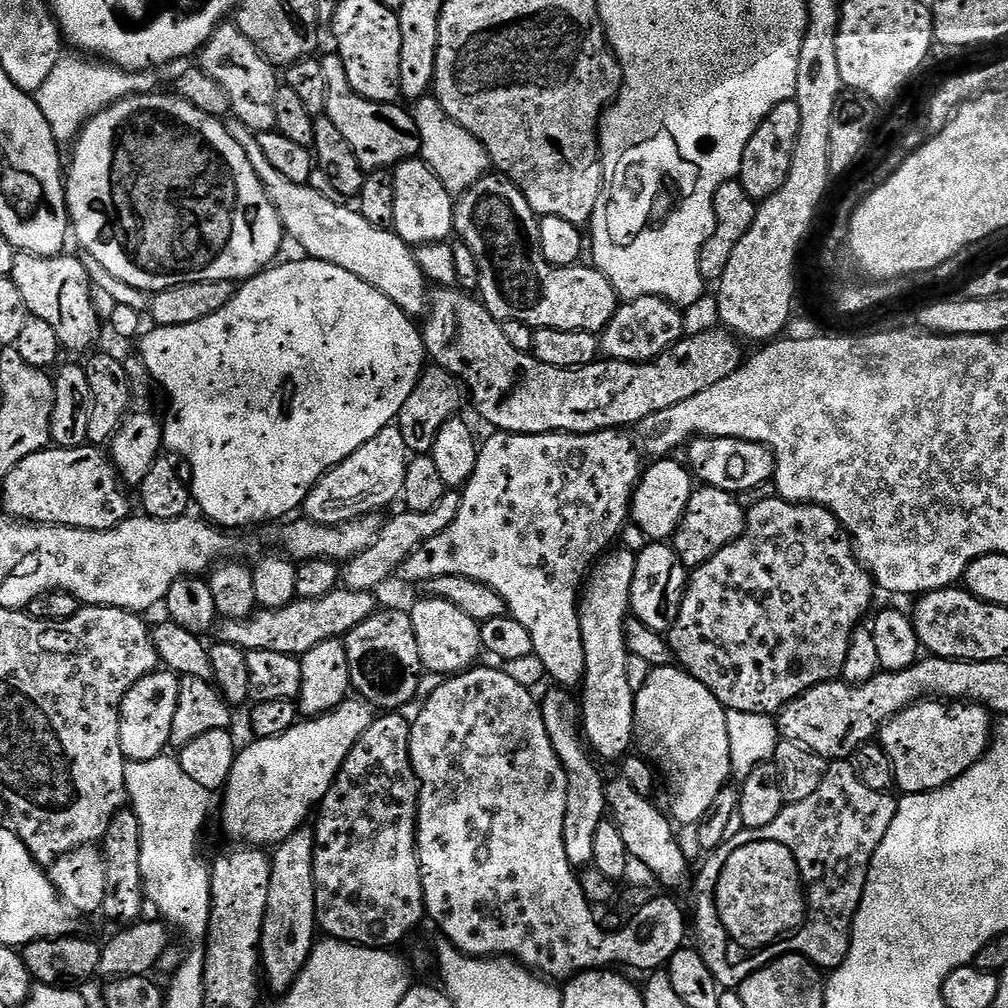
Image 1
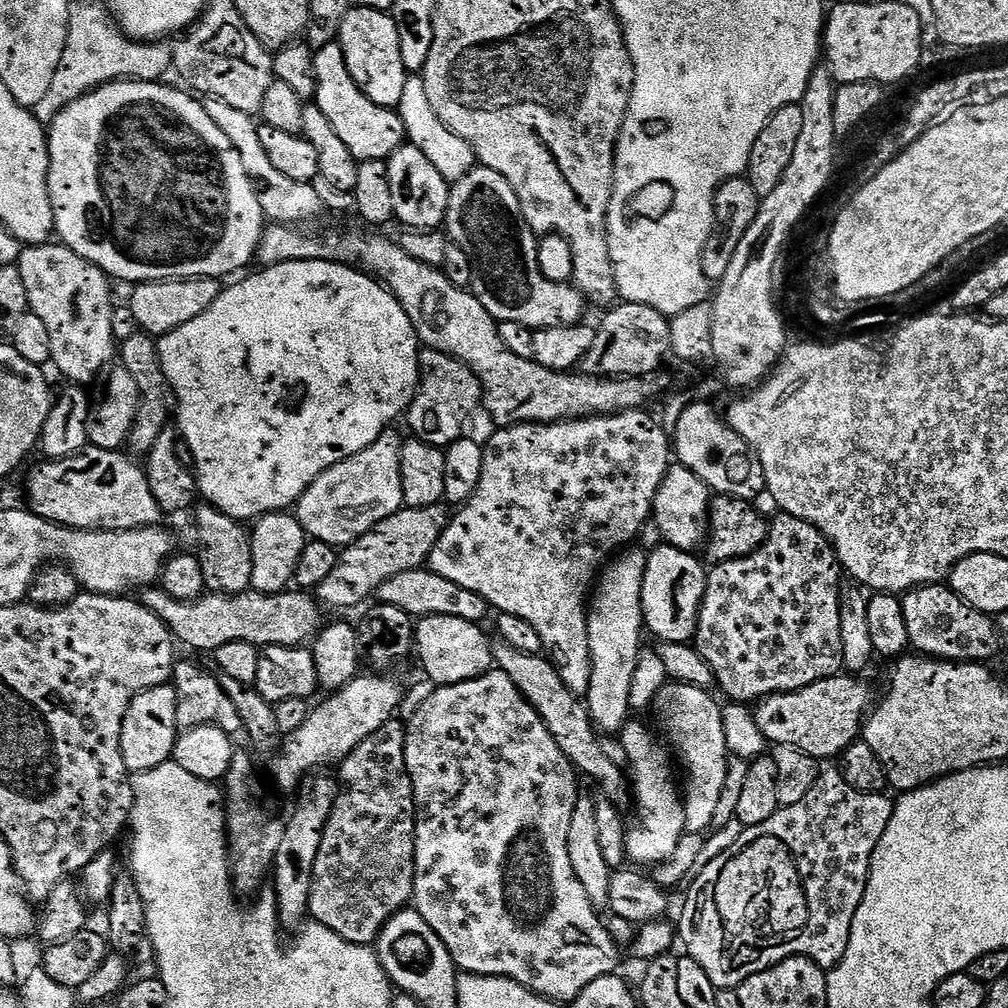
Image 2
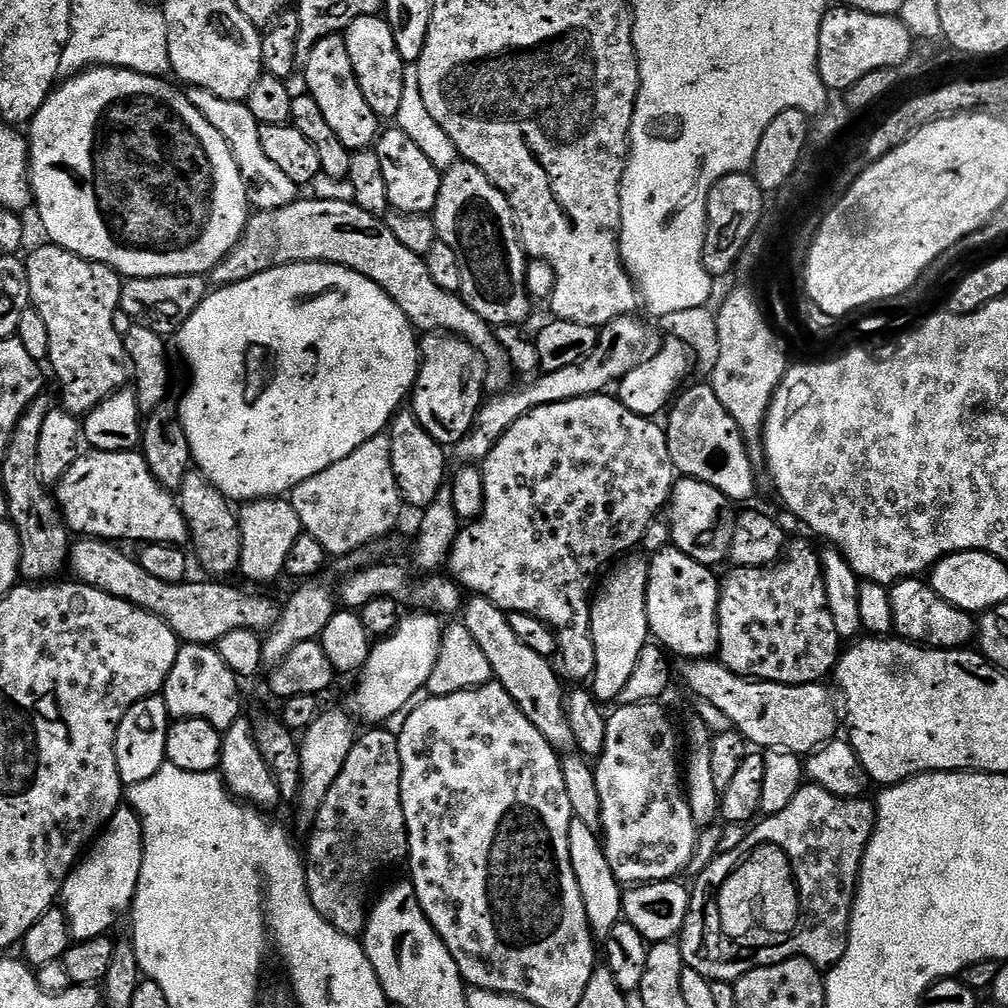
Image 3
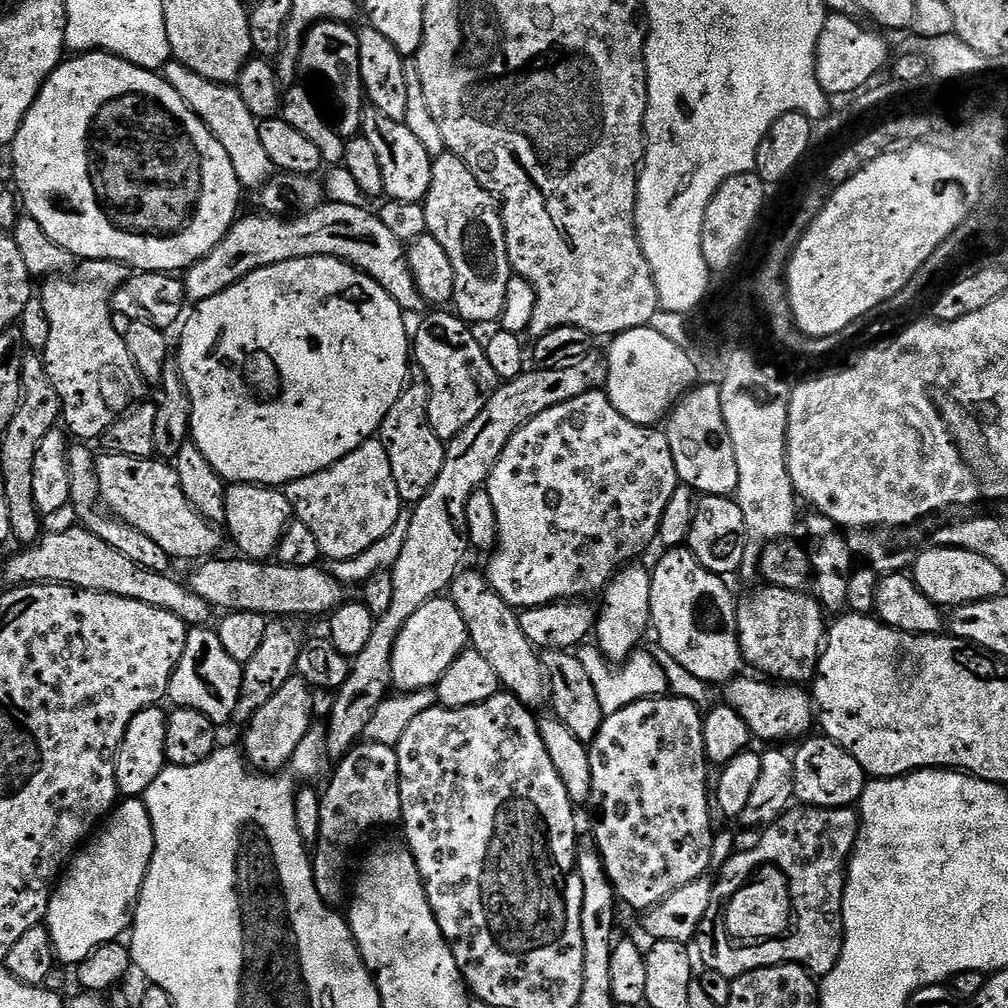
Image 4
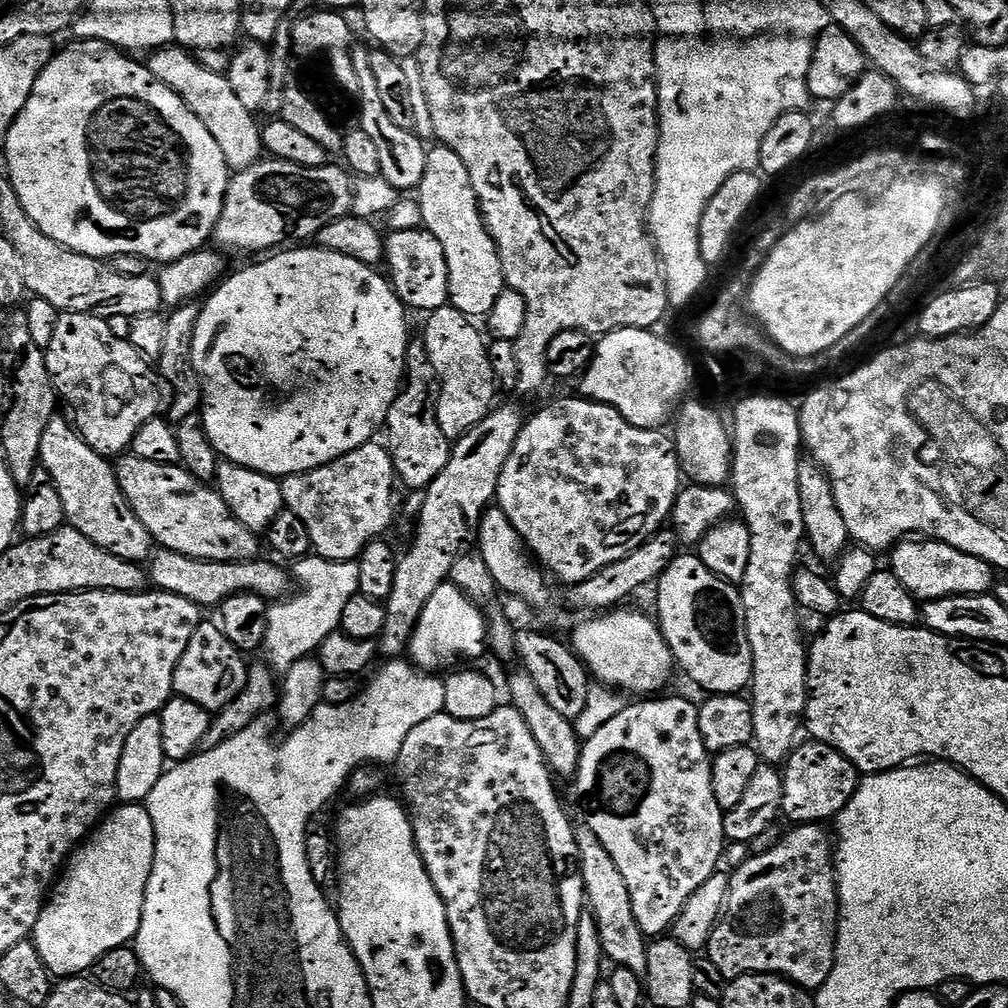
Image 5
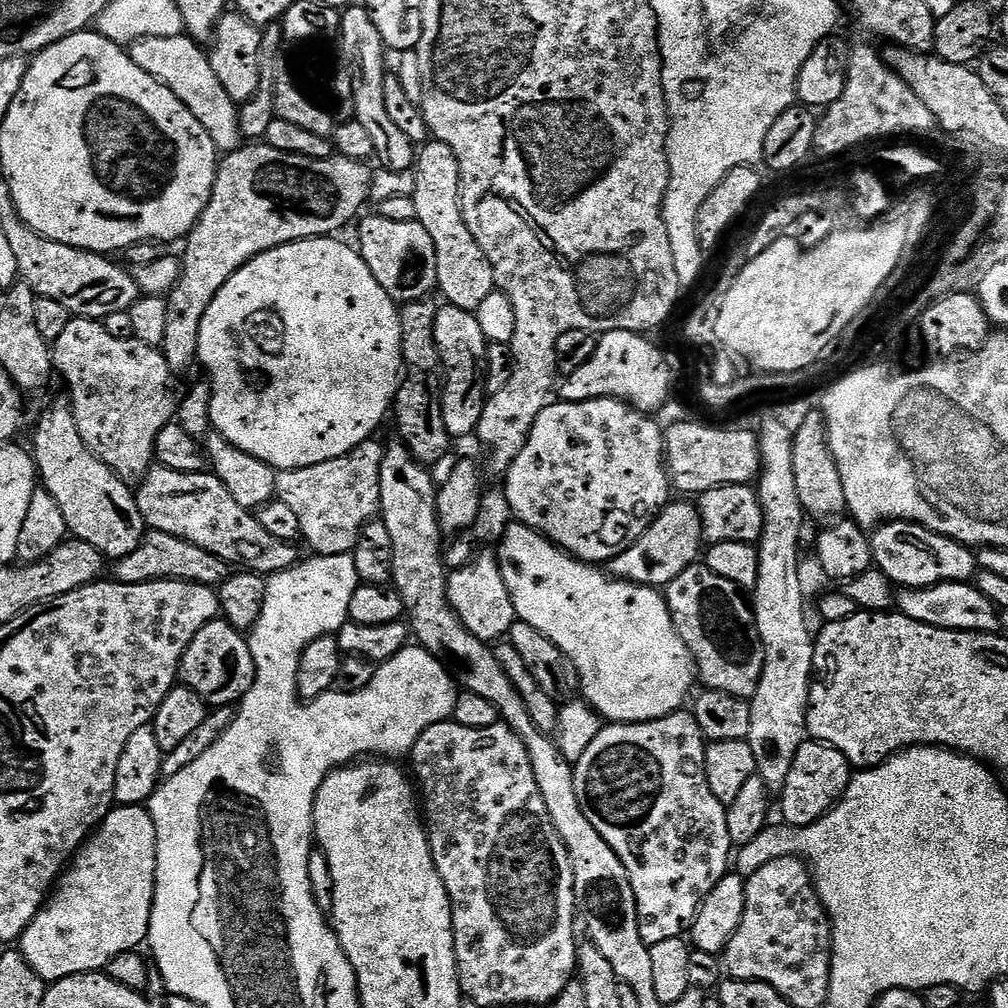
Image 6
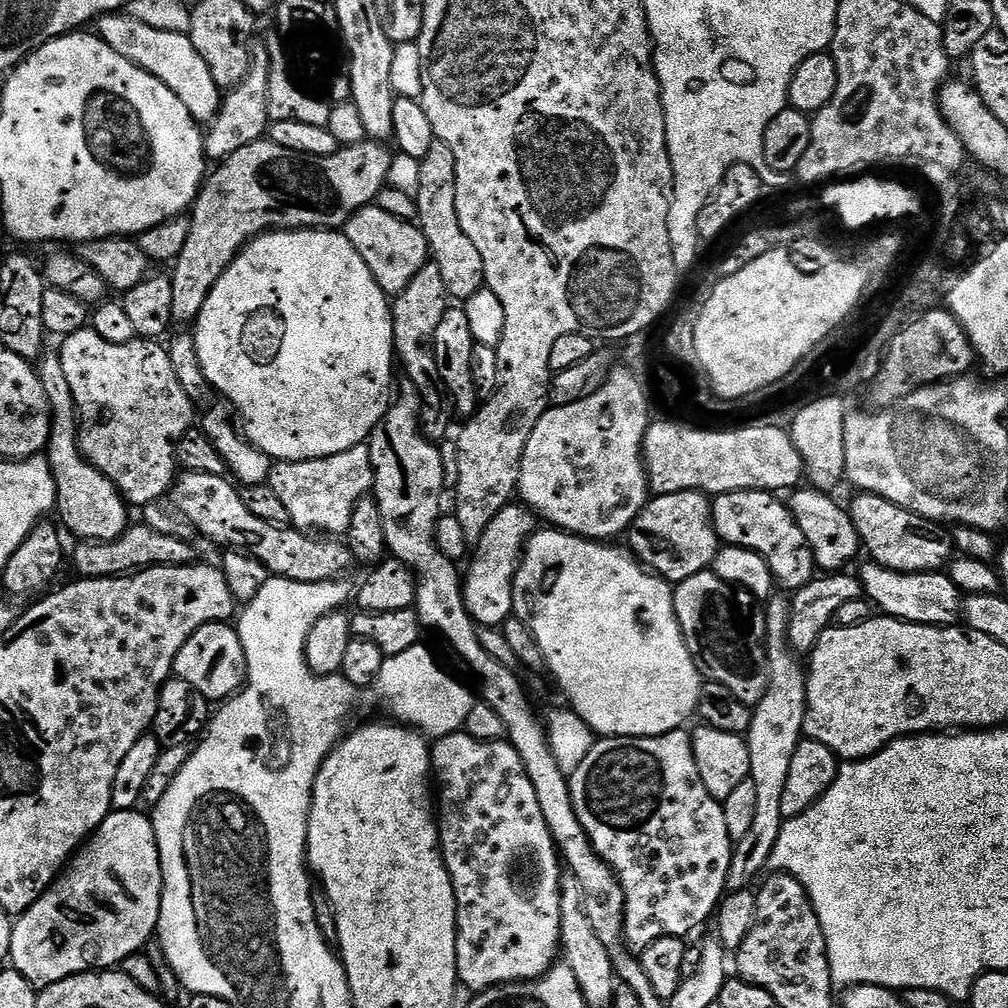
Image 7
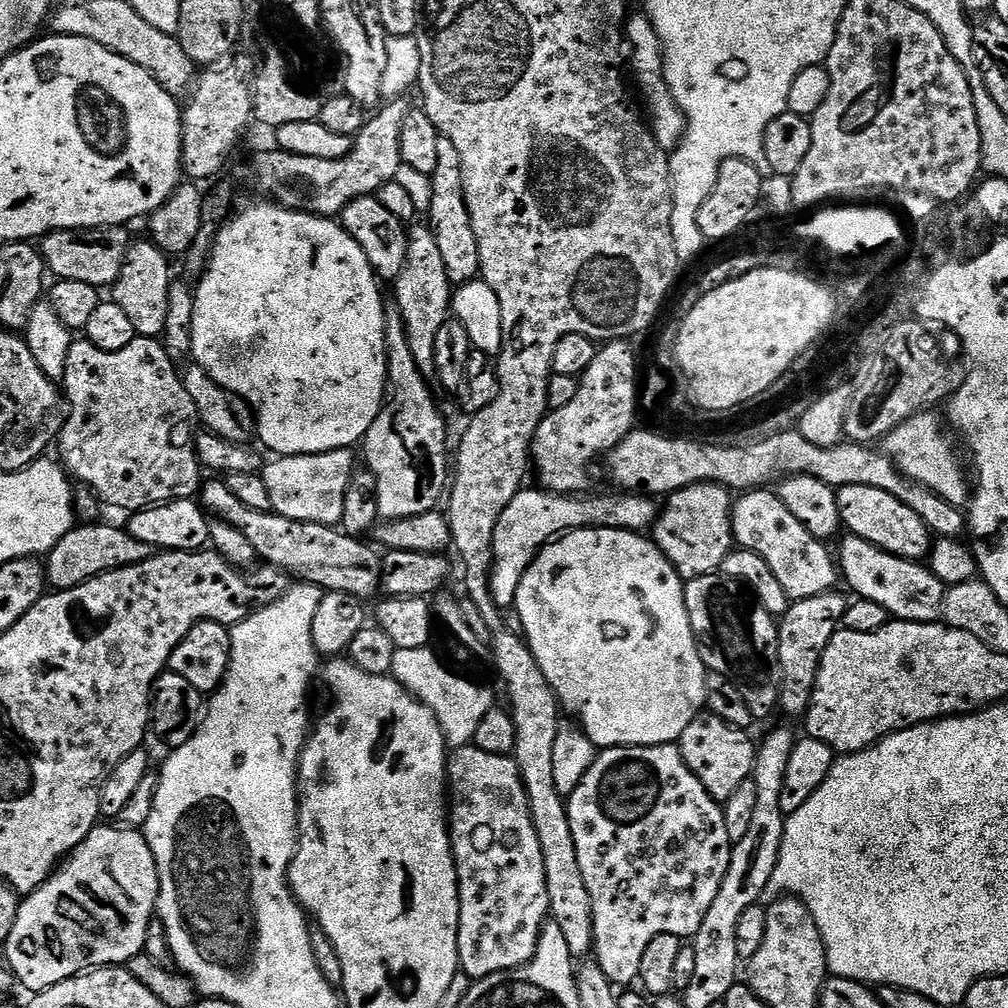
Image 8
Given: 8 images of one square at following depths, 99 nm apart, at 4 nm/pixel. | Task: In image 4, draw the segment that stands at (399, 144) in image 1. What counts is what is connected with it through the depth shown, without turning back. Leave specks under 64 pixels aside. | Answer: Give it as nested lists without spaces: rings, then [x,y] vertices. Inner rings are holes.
[[[323,20],[321,24],[314,25],[304,36],[304,45],[300,55],[300,66],[305,73],[313,72],[316,76],[321,76],[330,87],[336,91],[336,100],[344,107],[344,117],[338,120],[338,131],[341,136],[351,138],[361,131],[366,107],[366,97],[364,95],[364,83],[360,77],[360,63],[358,62],[358,38],[357,29],[352,24],[343,24],[337,20]]]

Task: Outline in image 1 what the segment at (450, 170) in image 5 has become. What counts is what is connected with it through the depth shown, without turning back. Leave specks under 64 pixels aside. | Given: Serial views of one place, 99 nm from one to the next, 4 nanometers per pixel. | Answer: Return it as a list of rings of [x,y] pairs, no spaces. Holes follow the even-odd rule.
[[[499,175],[484,176],[470,190],[466,190],[455,201],[455,235],[459,243],[470,246],[470,254],[478,262],[480,274],[479,299],[498,321],[517,320],[533,330],[538,328],[557,328],[558,330],[582,330],[583,332],[604,331],[614,318],[618,307],[618,297],[614,286],[594,266],[580,268],[559,268],[546,258],[540,249],[540,221],[536,211],[526,202],[526,198],[516,189],[511,180]]]

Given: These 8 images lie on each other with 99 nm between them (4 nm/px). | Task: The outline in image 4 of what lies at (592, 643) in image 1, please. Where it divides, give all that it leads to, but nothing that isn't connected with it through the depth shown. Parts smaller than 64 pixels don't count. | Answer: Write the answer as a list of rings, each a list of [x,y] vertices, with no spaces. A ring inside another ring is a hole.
[[[626,566],[617,572],[608,583],[608,587],[603,591],[604,600],[597,615],[597,624],[594,629],[596,643],[600,647],[603,655],[611,663],[620,664],[628,659],[640,645],[646,630],[649,631],[651,625],[650,612],[650,586],[652,585],[652,573],[646,567],[632,568],[636,566]]]

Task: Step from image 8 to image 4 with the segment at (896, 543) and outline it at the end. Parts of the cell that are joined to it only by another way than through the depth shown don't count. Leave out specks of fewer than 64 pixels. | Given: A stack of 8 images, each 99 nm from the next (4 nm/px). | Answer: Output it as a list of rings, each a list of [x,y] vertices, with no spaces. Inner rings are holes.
[[[929,546],[915,557],[910,568],[910,575],[915,580],[918,590],[922,590],[926,598],[930,598],[935,604],[941,606],[993,600],[995,596],[1003,596],[1006,592],[1004,588],[1006,573],[988,556],[965,548]]]

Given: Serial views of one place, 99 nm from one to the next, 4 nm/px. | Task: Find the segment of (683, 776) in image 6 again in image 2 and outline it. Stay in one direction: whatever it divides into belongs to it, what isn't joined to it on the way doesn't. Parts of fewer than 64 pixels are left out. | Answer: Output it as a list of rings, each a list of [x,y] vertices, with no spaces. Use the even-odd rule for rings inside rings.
[[[635,718],[629,719],[618,732],[619,742],[626,750],[628,759],[626,776],[630,781],[630,796],[636,799],[636,825],[627,829],[624,850],[627,859],[636,866],[664,864],[666,858],[674,854],[674,849],[686,831],[684,801],[678,791],[677,781],[676,784],[672,781],[674,760],[669,749],[656,741],[657,733],[653,732]]]

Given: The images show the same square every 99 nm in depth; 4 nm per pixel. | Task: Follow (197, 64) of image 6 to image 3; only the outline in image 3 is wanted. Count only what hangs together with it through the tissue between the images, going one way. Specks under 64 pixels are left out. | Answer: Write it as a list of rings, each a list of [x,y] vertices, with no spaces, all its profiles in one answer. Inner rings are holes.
[[[188,88],[186,95],[188,101],[204,115],[206,122],[210,122],[210,126],[214,126],[214,130],[226,138],[238,162],[238,170],[248,185],[248,202],[253,209],[262,212],[278,210],[282,206],[290,206],[298,199],[298,185],[290,182],[290,178],[286,178],[286,174],[282,174],[282,170],[278,170],[278,166],[274,166],[274,162],[270,162],[270,158],[266,158],[262,151],[262,142],[258,138],[261,124],[256,121],[254,114],[250,114],[247,103],[218,98],[218,94],[210,94],[210,90],[201,88]]]

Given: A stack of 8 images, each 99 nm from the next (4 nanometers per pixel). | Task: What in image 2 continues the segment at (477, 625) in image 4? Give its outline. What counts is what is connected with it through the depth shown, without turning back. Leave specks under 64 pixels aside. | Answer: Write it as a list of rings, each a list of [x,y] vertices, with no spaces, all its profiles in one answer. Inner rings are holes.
[[[503,642],[493,647],[492,659],[495,667],[505,672],[510,682],[514,682],[514,686],[518,686],[525,702],[536,711],[538,718],[542,718],[546,730],[554,738],[554,742],[558,742],[562,754],[566,754],[577,773],[581,777],[592,776],[593,782],[604,791],[605,801],[620,802],[616,800],[626,796],[625,769],[619,768],[606,758],[600,745],[601,737],[592,723],[585,701],[566,688],[551,662],[543,655],[522,654],[522,650],[514,650],[512,646]]]

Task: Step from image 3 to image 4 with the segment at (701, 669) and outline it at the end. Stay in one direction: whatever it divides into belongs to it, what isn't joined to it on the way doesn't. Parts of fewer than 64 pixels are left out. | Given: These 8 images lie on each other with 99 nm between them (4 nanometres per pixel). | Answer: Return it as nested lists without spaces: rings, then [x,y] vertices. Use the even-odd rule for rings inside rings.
[[[741,674],[736,679],[729,680],[722,688],[723,699],[731,708],[738,710],[738,714],[742,714],[742,722],[746,722],[753,737],[757,741],[772,740],[768,742],[796,739],[799,741],[807,737],[814,728],[814,705],[811,695],[800,686],[777,686],[767,679],[756,679],[760,680],[751,680],[747,674]]]

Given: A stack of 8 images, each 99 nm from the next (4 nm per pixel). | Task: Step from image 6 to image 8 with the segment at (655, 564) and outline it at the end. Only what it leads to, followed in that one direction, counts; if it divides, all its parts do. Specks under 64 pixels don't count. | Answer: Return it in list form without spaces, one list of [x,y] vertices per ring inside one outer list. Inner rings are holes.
[[[691,484],[671,493],[659,509],[656,523],[650,529],[650,539],[676,568],[681,580],[687,582],[719,573],[726,558],[734,551],[734,496],[723,484]]]

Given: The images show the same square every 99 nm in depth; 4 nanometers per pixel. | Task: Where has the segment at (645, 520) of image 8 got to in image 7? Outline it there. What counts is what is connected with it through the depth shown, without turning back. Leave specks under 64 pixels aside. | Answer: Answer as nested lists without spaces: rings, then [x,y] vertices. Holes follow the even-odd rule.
[[[513,502],[496,515],[494,522],[490,522],[490,526],[482,530],[482,538],[475,541],[474,551],[467,561],[468,572],[466,568],[462,579],[464,601],[468,607],[468,613],[472,615],[477,625],[485,624],[491,628],[500,628],[504,620],[513,615],[512,579],[516,577],[520,557],[524,555],[526,538],[537,531],[537,528],[538,520],[532,509],[525,508],[523,503]]]

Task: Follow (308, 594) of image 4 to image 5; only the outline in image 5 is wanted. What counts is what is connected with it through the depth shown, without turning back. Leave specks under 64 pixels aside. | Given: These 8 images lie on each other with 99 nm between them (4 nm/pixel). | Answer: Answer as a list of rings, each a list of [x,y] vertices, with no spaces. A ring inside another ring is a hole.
[[[157,551],[150,560],[150,580],[161,592],[178,594],[182,598],[190,598],[201,609],[215,609],[226,598],[243,592],[253,592],[269,602],[279,601],[289,595],[288,587],[293,587],[294,580],[283,568],[283,563],[275,559],[257,558],[246,562],[214,562],[213,560],[195,560],[186,554]],[[280,563],[280,564],[275,564]],[[152,566],[152,568],[151,568]],[[289,576],[289,577],[288,577]]]

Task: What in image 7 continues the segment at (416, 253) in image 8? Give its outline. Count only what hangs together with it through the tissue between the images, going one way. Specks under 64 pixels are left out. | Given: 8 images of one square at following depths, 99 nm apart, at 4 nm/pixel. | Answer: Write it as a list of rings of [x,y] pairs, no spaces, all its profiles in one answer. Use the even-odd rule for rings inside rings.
[[[431,262],[414,276],[414,282],[410,282],[410,286],[406,286],[406,290],[402,290],[390,304],[394,356],[399,367],[400,364],[404,367],[403,375],[416,387],[416,393],[421,398],[420,423],[425,436],[433,442],[440,442],[447,434],[448,412],[450,416],[450,393],[434,350],[434,334],[438,334],[442,314],[446,314],[449,306],[446,282],[442,282],[442,273]]]

